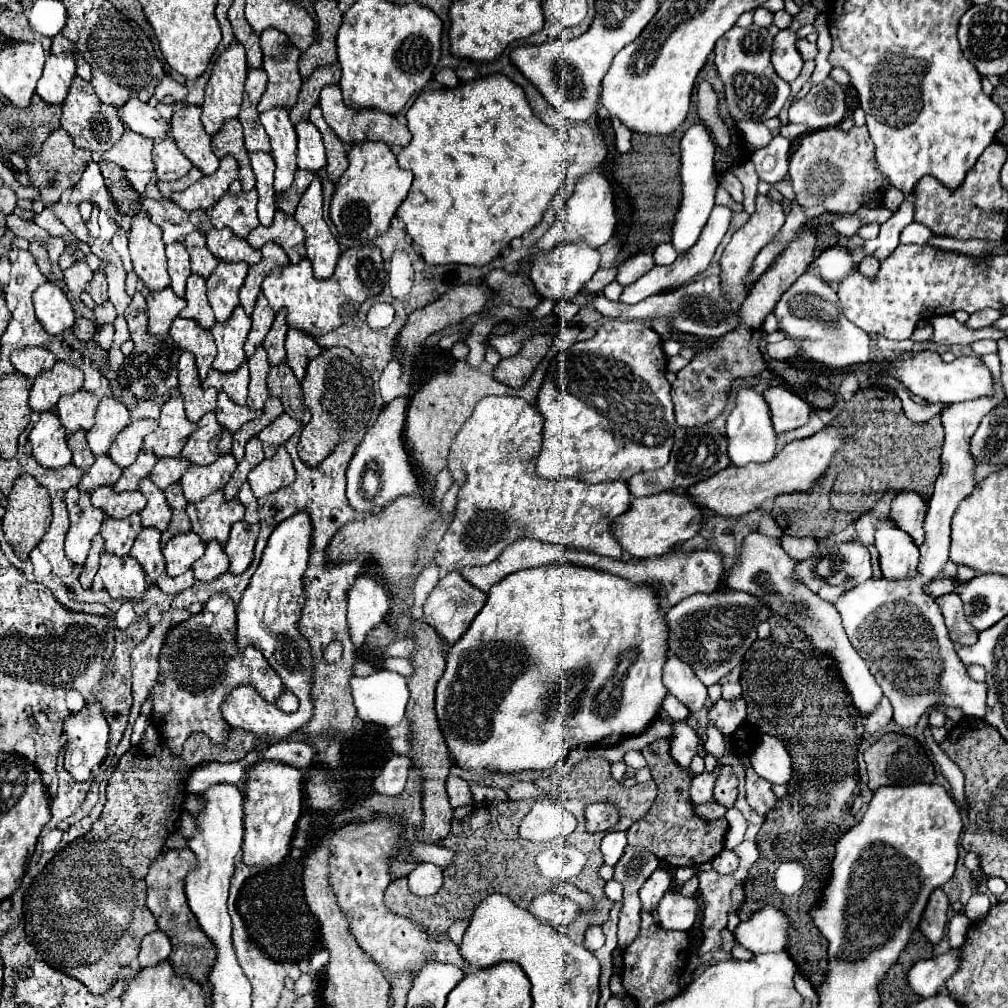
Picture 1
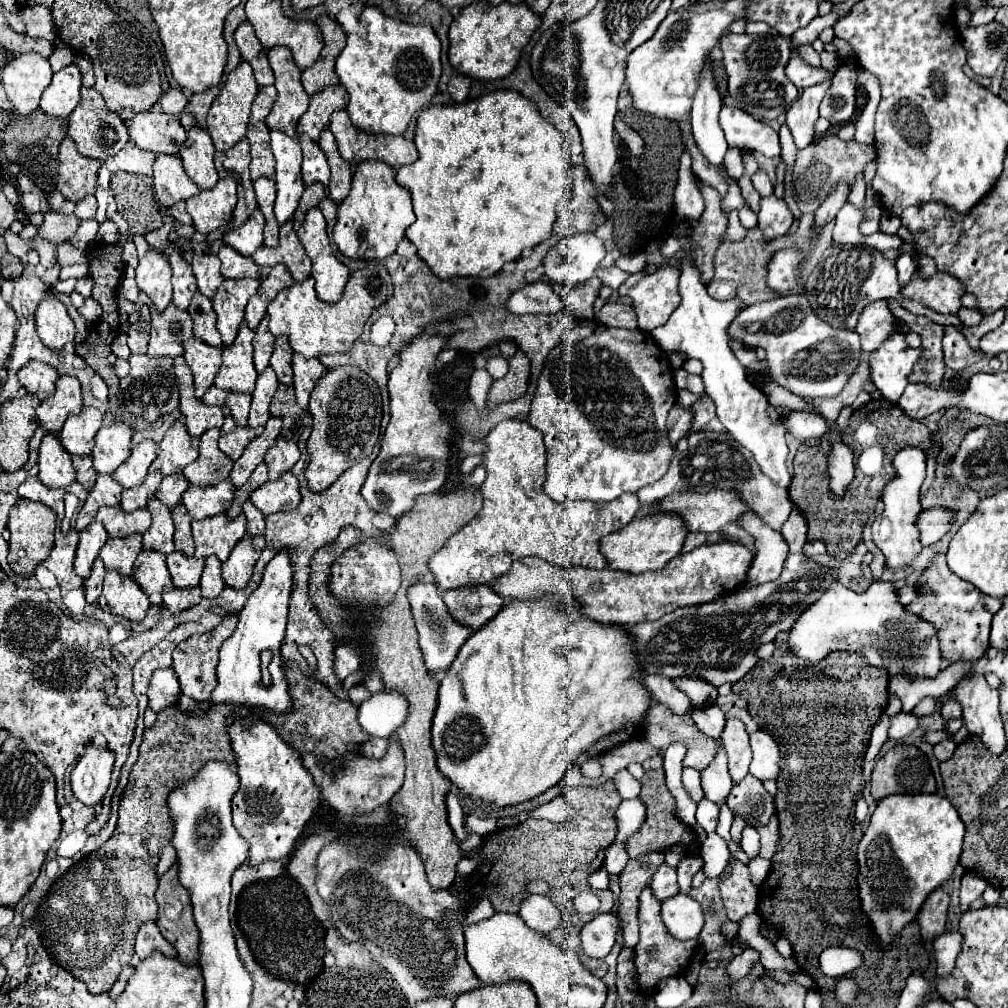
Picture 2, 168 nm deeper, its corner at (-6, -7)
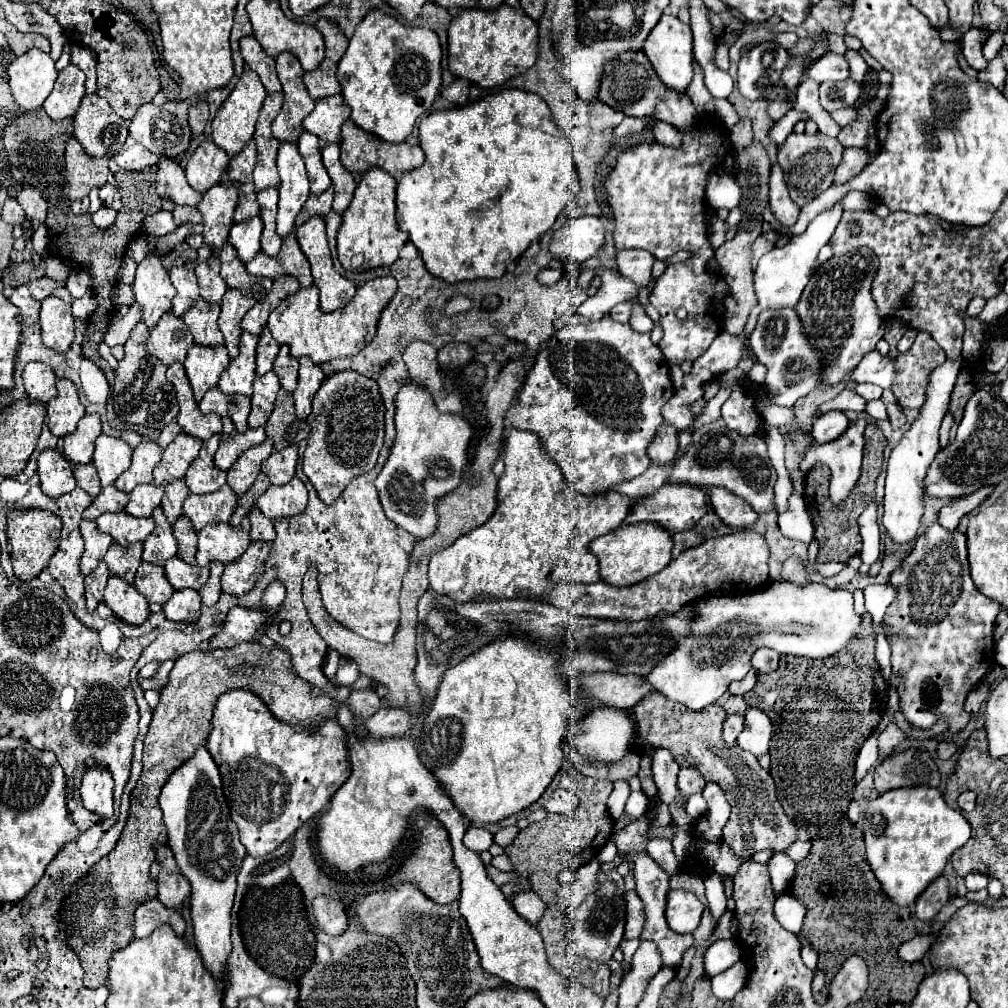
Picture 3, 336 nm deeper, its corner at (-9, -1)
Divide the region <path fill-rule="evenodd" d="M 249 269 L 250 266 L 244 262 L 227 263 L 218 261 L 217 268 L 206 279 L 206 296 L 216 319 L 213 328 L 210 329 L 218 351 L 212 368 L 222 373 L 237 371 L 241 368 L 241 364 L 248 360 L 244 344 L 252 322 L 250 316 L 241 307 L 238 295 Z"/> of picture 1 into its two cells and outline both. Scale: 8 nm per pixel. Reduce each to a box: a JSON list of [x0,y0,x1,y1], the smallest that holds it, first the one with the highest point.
[[206,261,250,322],[210,305,251,373]]

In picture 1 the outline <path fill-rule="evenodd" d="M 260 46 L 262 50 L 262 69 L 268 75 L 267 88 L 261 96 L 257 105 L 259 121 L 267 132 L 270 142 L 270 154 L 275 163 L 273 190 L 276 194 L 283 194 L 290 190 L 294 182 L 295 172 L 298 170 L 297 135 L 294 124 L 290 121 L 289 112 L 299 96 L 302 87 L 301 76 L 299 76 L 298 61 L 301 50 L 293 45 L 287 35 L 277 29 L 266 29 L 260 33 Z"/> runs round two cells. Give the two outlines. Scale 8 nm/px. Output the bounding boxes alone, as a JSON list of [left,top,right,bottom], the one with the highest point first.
[[257,28,303,114],[259,108,298,194]]

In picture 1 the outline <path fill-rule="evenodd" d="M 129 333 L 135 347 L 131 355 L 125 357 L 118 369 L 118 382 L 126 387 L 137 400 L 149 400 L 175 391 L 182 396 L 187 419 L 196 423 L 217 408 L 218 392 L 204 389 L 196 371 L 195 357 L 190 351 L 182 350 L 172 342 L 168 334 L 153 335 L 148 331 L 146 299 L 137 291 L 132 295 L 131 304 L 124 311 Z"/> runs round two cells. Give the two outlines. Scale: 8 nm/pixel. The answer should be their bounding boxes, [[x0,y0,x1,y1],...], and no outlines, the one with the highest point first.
[[118,291,182,400],[178,350,218,423]]

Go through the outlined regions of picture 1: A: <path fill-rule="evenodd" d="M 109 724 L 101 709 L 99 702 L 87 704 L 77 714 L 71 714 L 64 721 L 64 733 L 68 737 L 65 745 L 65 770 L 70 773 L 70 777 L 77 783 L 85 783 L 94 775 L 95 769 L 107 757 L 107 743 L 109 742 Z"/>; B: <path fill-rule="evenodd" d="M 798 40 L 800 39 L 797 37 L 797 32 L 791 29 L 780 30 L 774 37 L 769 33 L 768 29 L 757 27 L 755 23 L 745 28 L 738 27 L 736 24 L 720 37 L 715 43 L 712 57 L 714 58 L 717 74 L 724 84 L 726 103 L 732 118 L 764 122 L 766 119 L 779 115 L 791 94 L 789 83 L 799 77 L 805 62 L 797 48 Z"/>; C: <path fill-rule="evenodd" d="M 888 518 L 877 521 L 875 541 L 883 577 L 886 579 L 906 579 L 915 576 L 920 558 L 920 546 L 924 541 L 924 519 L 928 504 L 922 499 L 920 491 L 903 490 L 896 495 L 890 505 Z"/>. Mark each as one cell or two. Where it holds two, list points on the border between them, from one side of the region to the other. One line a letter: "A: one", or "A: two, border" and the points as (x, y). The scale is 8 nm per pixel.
A: one
B: two, border (774, 37), (771, 45), (771, 64), (774, 70), (789, 82)
C: two, border (888, 518), (904, 530), (918, 547)

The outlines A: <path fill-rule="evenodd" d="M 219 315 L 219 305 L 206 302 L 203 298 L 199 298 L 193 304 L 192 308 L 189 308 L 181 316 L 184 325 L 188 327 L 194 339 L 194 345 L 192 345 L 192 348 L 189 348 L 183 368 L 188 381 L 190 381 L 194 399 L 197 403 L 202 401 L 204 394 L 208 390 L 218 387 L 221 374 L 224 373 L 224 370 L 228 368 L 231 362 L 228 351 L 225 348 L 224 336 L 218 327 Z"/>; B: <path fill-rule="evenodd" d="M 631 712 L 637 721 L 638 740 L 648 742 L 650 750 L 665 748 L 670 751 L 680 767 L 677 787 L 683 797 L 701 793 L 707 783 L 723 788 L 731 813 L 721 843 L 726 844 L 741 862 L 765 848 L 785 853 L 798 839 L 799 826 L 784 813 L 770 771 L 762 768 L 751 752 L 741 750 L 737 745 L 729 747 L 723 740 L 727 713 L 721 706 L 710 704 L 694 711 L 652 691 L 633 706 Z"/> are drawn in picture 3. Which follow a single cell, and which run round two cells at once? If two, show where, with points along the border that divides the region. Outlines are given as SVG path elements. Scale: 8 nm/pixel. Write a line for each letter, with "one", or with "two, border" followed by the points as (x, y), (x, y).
A: two, border (194, 344), (209, 345), (224, 346)
B: two, border (680, 768), (694, 767), (706, 783)

